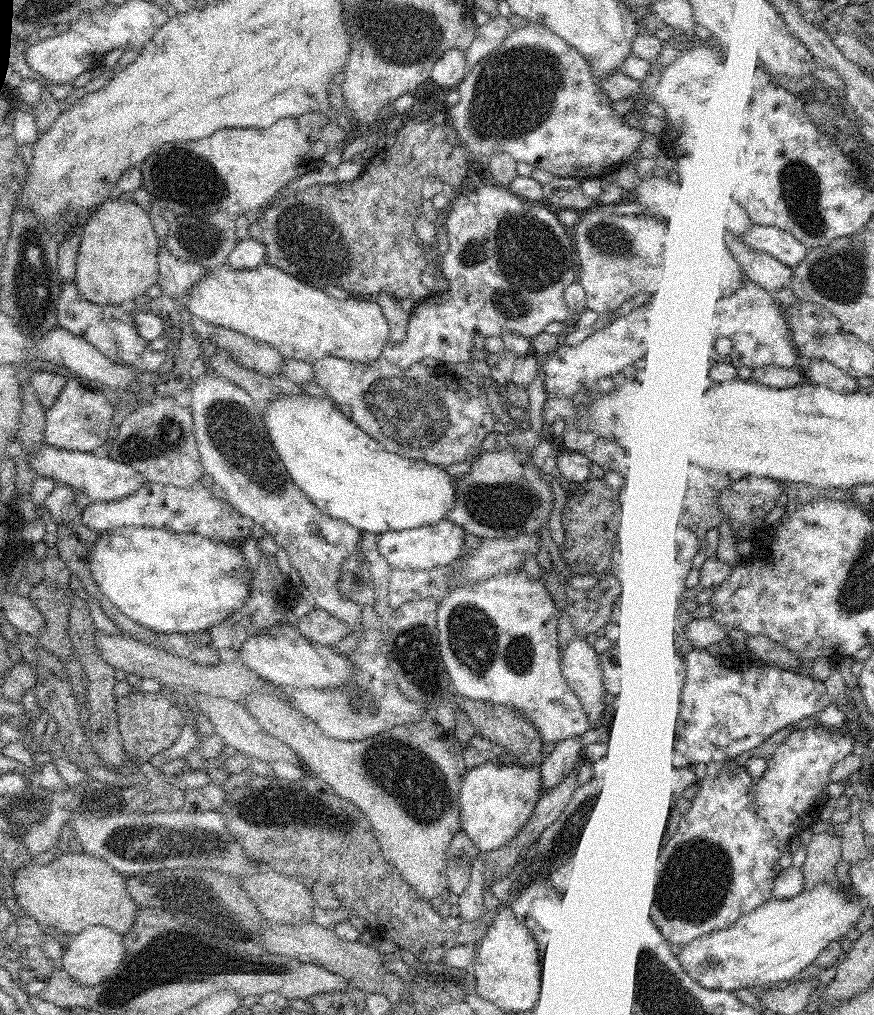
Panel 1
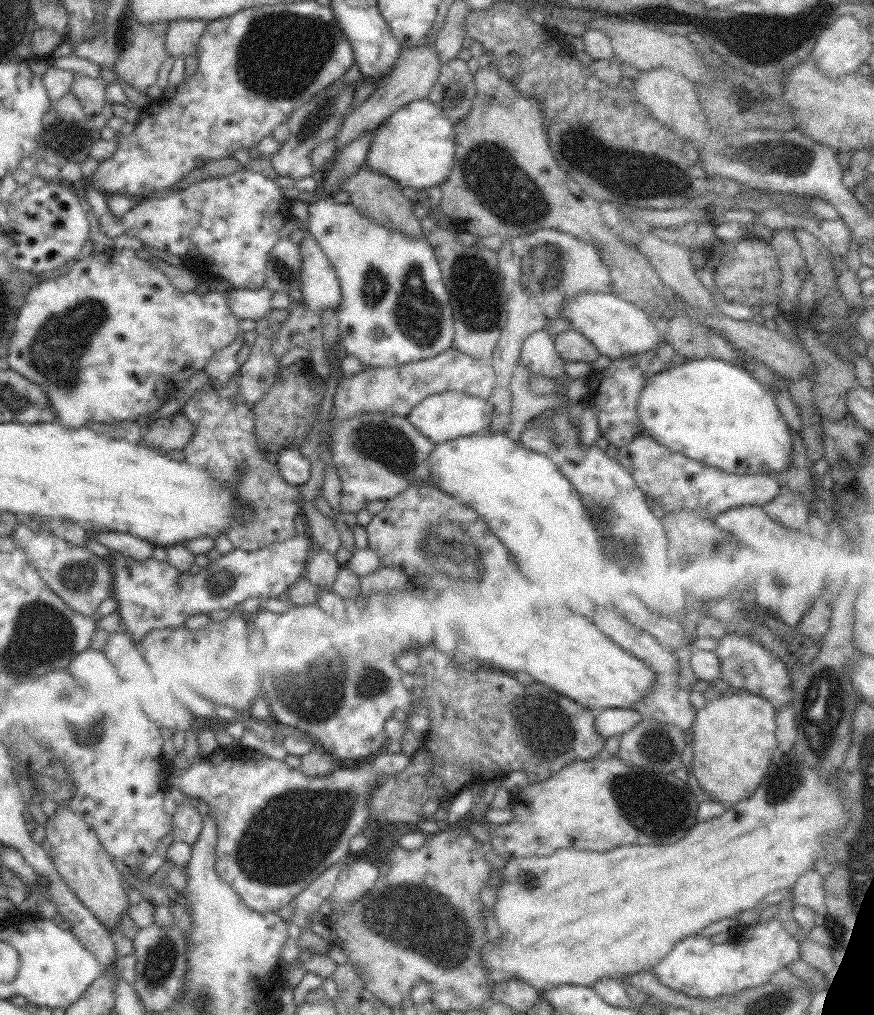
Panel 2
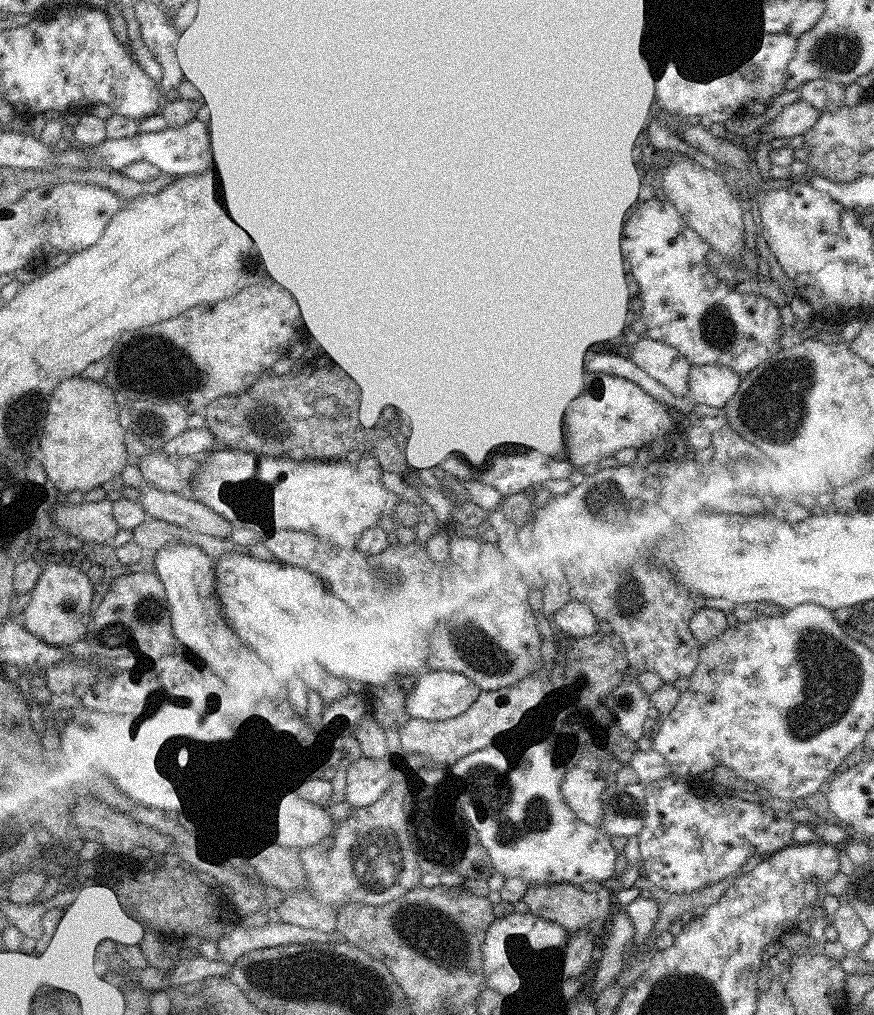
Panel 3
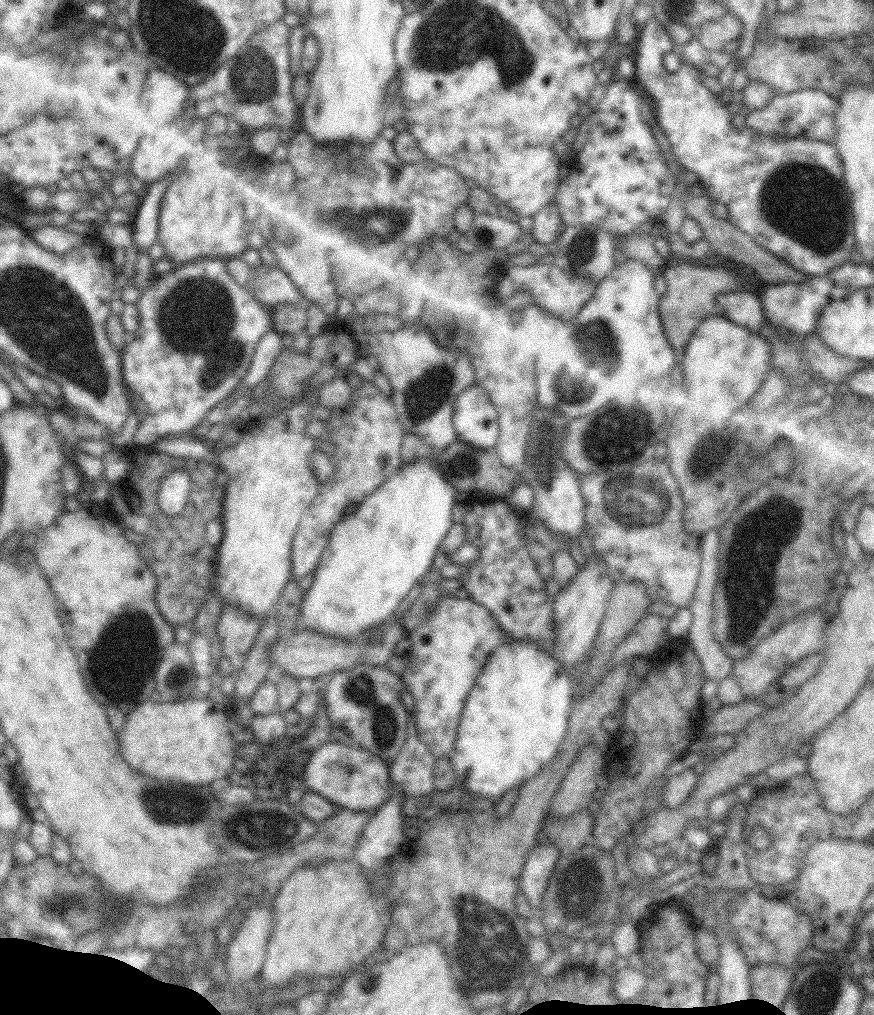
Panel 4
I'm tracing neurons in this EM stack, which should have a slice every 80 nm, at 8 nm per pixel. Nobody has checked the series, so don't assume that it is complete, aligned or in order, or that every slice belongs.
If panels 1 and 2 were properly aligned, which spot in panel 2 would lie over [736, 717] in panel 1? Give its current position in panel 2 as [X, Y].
[214, 213]

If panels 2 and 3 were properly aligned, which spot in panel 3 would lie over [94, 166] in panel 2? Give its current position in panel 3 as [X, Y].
[837, 869]

